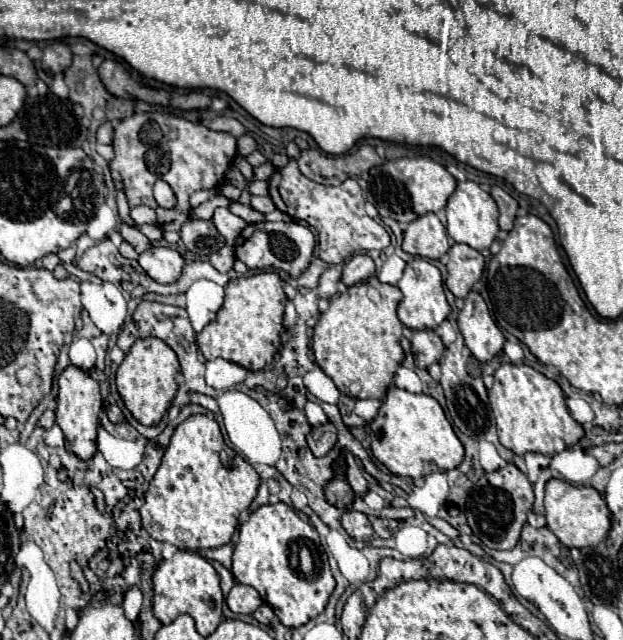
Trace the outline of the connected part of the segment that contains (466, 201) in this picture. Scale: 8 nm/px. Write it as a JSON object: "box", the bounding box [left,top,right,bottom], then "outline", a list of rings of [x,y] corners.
{"box":[445,182,499,250],"outline":[[[459,182],[457,184],[457,190],[453,192],[453,196],[449,198],[447,206],[445,206],[445,216],[447,216],[447,232],[449,236],[459,242],[459,244],[467,244],[475,250],[485,250],[493,244],[495,240],[495,234],[499,230],[497,226],[497,204],[495,200],[481,190],[479,184],[475,182]]]}

